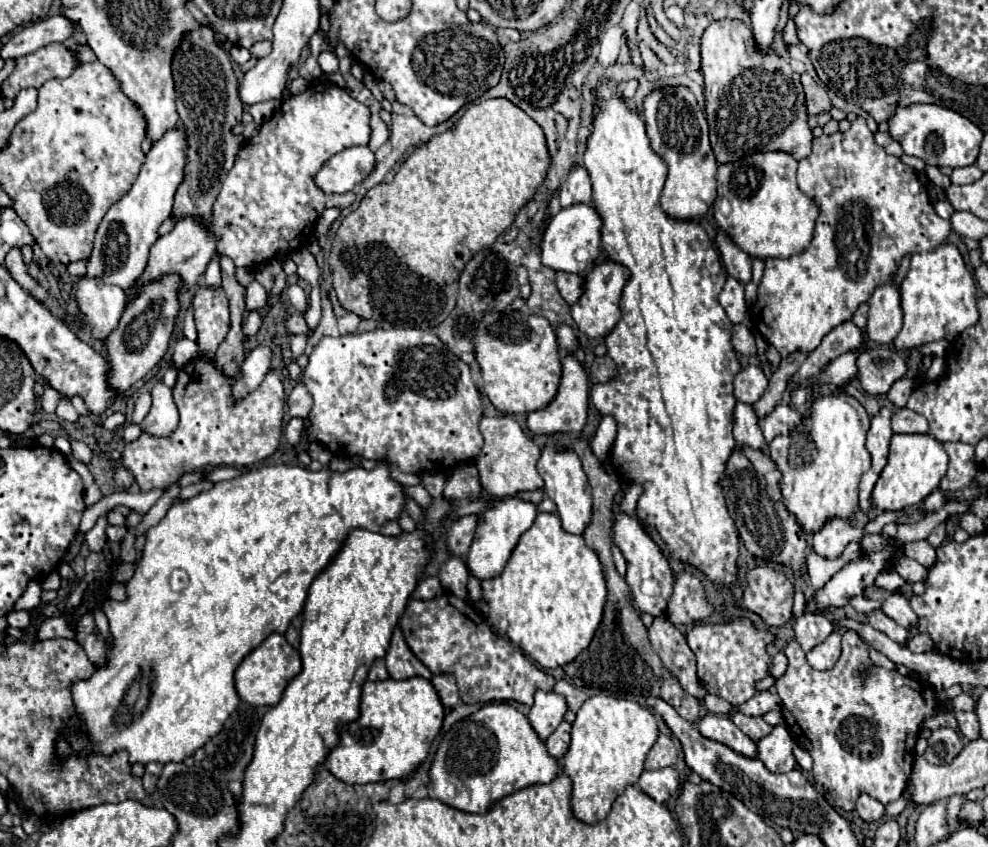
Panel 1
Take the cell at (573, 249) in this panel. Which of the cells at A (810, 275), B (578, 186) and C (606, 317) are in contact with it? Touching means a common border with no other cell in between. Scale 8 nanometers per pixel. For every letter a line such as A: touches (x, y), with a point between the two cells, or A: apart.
A: apart
B: touches (573, 204)
C: touches (590, 270)

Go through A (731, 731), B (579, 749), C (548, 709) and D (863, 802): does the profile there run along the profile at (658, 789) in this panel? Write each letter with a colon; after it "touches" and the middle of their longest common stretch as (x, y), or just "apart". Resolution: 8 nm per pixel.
A: apart
B: touches (640, 776)
C: apart
D: apart

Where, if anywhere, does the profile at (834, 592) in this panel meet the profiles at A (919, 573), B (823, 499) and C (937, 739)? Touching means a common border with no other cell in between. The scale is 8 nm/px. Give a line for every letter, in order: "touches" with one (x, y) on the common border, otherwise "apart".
A: touches (896, 560)
B: apart
C: apart

